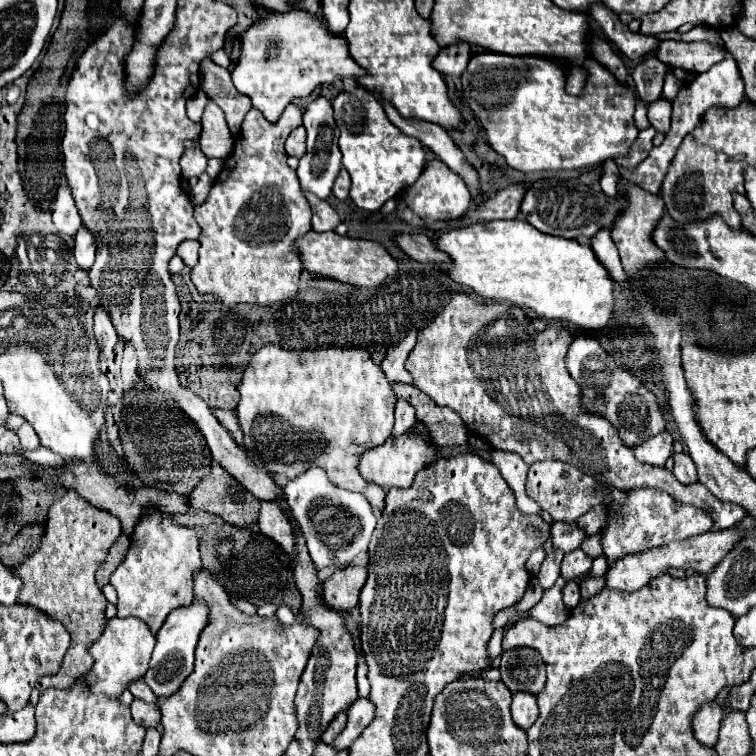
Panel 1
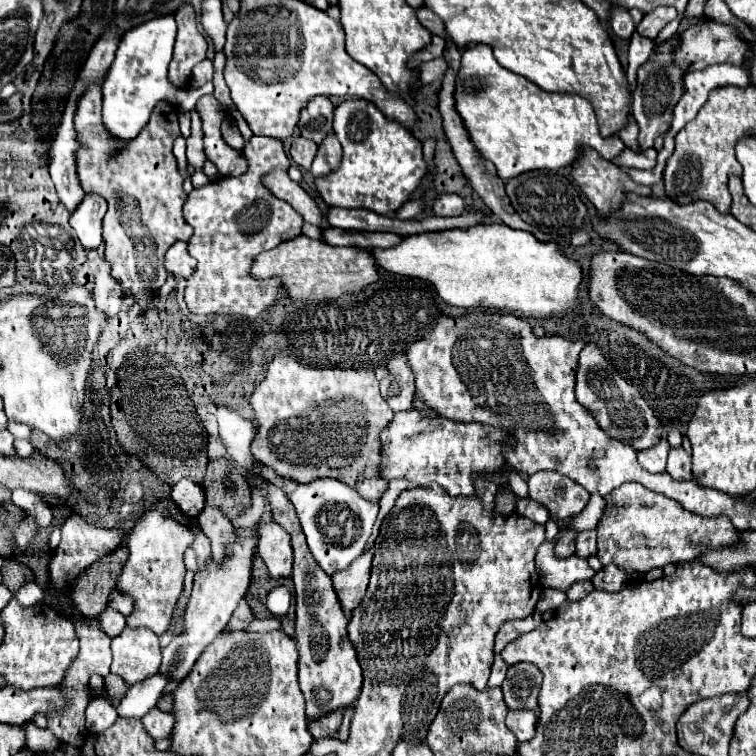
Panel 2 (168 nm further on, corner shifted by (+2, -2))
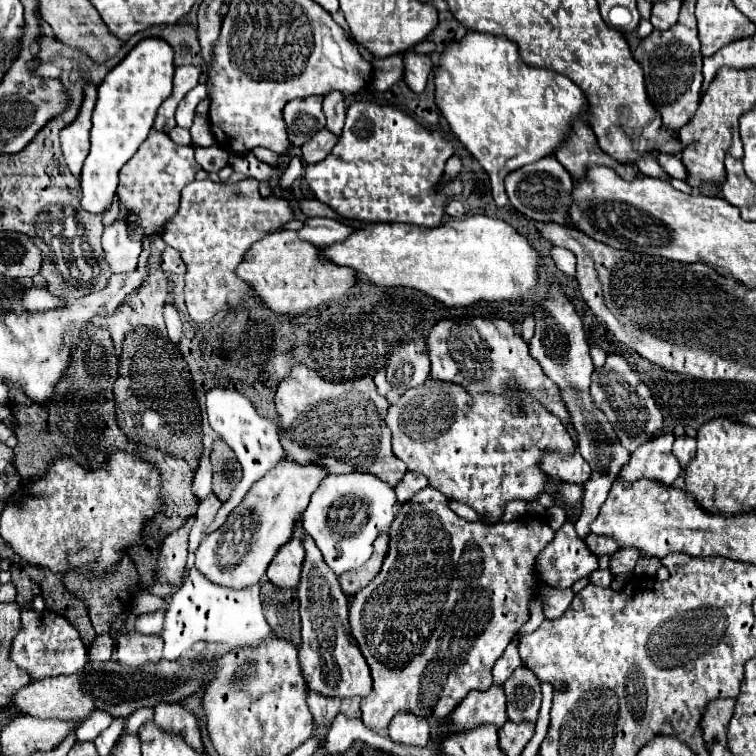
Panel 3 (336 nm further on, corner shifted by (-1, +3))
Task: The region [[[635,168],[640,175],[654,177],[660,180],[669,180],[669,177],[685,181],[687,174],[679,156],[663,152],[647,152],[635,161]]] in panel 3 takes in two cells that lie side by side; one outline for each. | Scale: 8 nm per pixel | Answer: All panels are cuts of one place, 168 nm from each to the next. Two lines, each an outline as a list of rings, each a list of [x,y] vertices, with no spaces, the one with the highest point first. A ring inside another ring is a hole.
[[[647,152],[646,155],[640,156],[639,160],[635,161],[634,166],[639,170],[640,175],[654,177],[660,180],[669,180],[668,174],[656,162],[656,156],[653,152]]]
[[[657,152],[655,153],[656,162],[659,163],[662,170],[671,178],[685,181],[687,174],[684,164],[679,156],[671,155],[671,153]]]

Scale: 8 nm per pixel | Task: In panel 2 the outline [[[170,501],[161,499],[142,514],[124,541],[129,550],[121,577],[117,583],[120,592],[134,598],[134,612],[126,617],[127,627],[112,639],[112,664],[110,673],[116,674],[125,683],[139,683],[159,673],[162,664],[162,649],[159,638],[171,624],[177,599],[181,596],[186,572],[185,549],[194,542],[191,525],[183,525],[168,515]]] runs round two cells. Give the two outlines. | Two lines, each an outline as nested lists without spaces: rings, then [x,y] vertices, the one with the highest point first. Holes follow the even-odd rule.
[[[167,499],[154,502],[132,528],[124,541],[129,558],[117,583],[120,592],[134,598],[134,612],[126,617],[127,626],[152,630],[157,637],[164,634],[171,624],[175,604],[184,587],[185,549],[190,548],[195,539],[191,525],[183,525],[168,515],[169,506]]]
[[[127,626],[110,643],[110,673],[128,684],[143,682],[158,674],[162,664],[162,649],[159,645],[159,638],[152,630]]]

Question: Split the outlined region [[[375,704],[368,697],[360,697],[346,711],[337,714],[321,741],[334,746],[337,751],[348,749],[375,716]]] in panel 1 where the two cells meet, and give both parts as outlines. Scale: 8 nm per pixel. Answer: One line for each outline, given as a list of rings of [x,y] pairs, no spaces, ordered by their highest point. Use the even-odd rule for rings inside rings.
[[[360,697],[346,710],[348,722],[343,732],[339,734],[338,739],[334,740],[332,746],[337,751],[348,749],[353,741],[363,732],[366,726],[373,720],[375,716],[375,704],[368,697]]]
[[[346,711],[337,714],[333,721],[331,721],[331,724],[329,724],[329,727],[327,727],[327,730],[323,732],[321,741],[325,742],[325,744],[332,745],[334,743],[334,740],[338,739],[339,734],[343,732],[343,729],[346,728],[347,722],[348,716]]]

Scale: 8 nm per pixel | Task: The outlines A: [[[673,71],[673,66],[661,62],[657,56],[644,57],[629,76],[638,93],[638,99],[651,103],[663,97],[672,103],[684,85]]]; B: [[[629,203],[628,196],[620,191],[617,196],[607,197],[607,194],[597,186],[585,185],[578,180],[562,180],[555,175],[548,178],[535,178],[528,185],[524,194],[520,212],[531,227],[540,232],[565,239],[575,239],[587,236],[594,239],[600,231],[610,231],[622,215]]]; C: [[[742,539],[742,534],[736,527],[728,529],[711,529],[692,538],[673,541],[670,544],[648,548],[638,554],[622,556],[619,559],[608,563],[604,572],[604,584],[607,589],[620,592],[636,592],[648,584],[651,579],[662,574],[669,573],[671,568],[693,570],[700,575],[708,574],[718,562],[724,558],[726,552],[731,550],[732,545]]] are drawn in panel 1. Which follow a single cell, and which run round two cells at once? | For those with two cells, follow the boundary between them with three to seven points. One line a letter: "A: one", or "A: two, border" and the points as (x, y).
A: two, border (672, 72), (669, 71), (664, 76), (660, 92), (662, 96)
B: one
C: one

